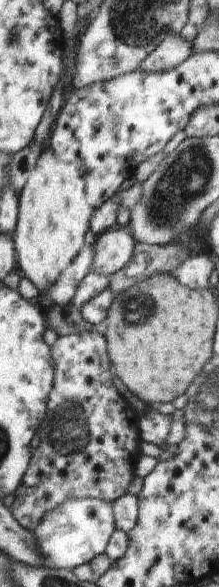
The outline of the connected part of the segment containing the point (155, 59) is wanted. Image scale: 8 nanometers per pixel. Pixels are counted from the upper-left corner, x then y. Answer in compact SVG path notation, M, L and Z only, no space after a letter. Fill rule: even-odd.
M170 33L158 44L158 47L142 60L139 71L165 72L179 66L193 54L193 46L180 35Z

